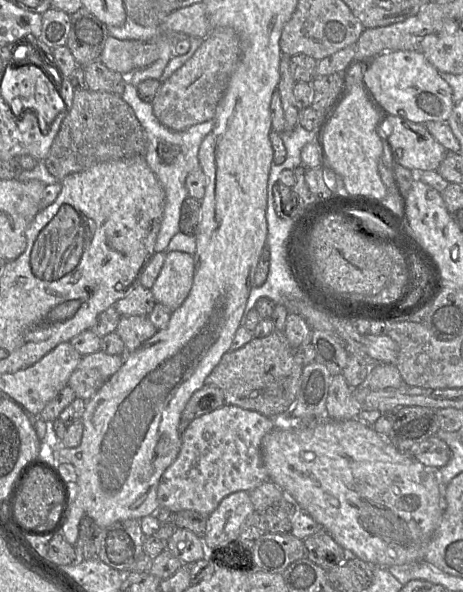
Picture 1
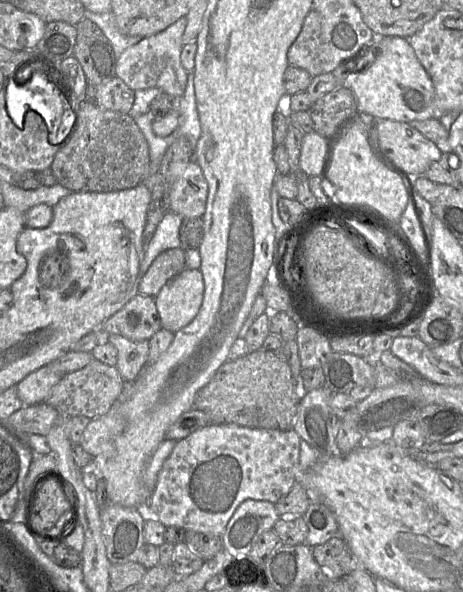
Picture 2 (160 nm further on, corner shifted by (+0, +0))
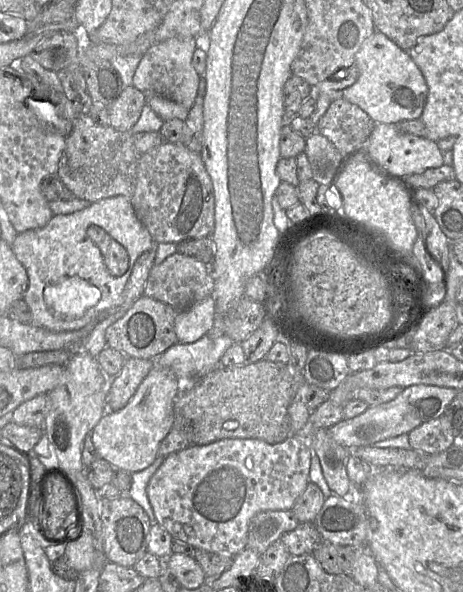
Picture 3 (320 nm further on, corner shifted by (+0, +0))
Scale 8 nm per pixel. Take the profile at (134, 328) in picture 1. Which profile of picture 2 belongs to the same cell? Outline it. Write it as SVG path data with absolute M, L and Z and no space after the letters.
M110 334L111 343L118 352L117 369L126 384L132 383L149 363L149 341L133 341L121 335Z

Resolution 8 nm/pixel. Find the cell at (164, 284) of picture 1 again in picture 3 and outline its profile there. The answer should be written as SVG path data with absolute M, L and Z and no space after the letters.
M212 296L178 311L175 318L178 343L194 343L207 335L213 328L215 313L216 305Z

